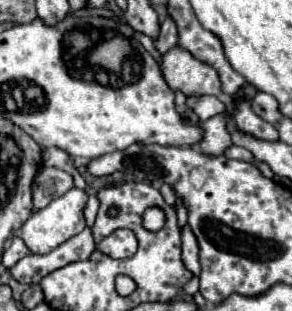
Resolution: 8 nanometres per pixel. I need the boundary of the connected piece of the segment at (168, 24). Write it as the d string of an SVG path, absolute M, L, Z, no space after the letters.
M167 16L167 20L161 24L161 34L159 34L157 42L155 42L155 48L157 48L161 54L165 54L167 50L171 50L171 48L177 44L177 38L179 38L179 34L177 34L177 24L173 22L171 16Z

